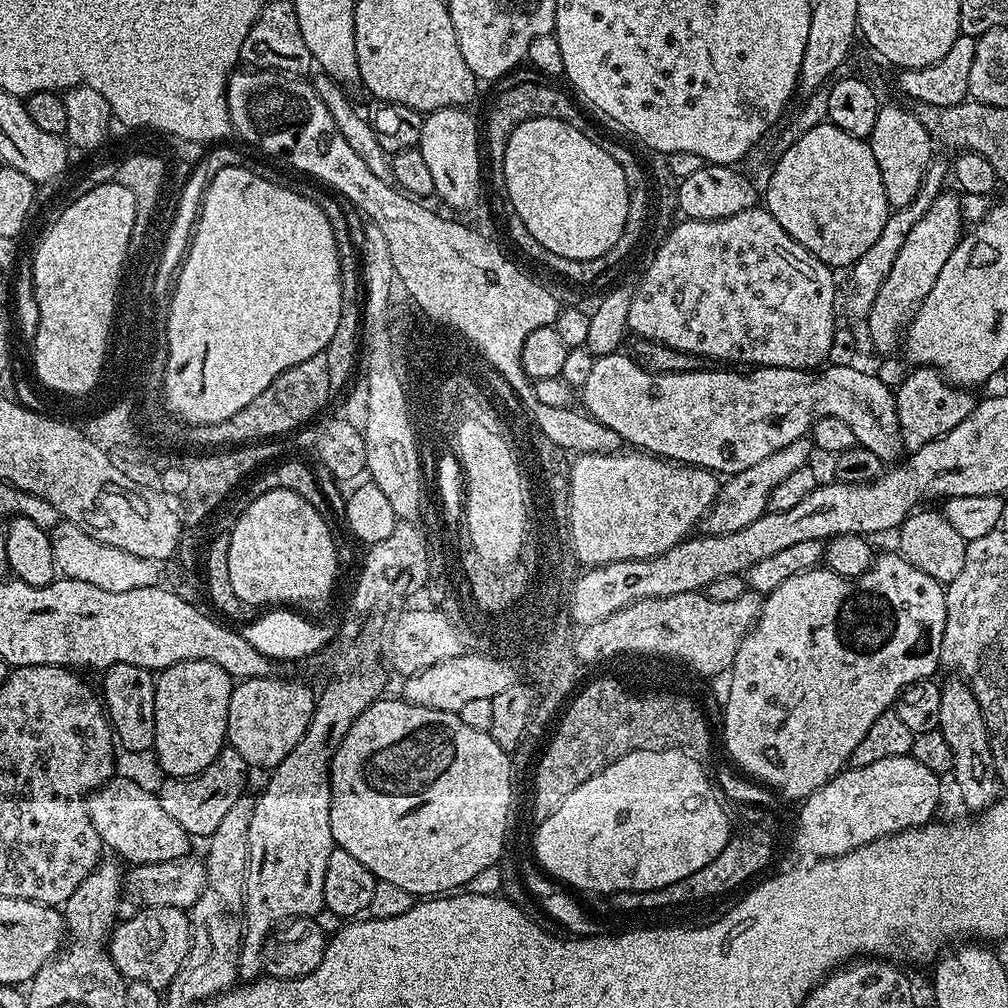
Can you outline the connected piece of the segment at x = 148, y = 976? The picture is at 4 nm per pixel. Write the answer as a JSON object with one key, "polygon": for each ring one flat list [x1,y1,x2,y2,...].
{"polygon":[[141,907,134,918,117,923,107,945,113,964,125,981,146,982,146,986,164,990,178,970,182,970,182,962,186,962,186,954,192,945,192,922,183,908]]}

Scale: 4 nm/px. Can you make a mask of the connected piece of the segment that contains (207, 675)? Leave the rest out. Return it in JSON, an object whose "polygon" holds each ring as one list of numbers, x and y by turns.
{"polygon":[[187,660,156,676,154,753,168,778,196,776,218,758,228,739,228,715,234,678,214,662]]}

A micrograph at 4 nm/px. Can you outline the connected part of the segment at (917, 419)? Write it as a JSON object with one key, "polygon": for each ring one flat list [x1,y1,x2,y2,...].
{"polygon":[[916,366,905,375,904,380,894,389,898,426,902,434,902,445,909,453,917,452,926,442,942,438,958,422,963,422,976,409,978,400,969,389,958,388,944,379,944,373,936,368]]}

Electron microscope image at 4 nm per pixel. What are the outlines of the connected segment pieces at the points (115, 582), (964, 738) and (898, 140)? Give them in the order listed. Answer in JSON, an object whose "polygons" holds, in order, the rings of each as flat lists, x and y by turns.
{"polygons":[[[61,522,51,529,52,549,56,552,56,566,59,575,74,578,78,582,90,582,94,586,102,586,102,590,142,590,142,586,154,586,162,580,162,568,150,558,138,558,138,554,126,554,126,550,118,550,114,546,106,546,98,542,98,538,90,538,86,530,78,530,78,526]],[[952,679,956,680,943,681,940,690,942,703,938,705,938,722,940,723,938,730,942,734,942,738,946,738,946,746,950,746,950,754,952,755,951,775,956,776,956,788,960,791,960,800,969,808,969,813,979,814,1001,799,1002,789,1000,779,996,776,996,767,992,765,992,747,988,737,988,727,984,721,984,712,978,706,978,698,974,698,972,687,963,679]],[[885,103,878,110,874,130,867,141,872,147,874,162,878,162,878,170,882,174,882,186,886,190,889,209,910,206,922,186,928,165,934,160,934,141,926,126,918,122,915,111,908,109,907,112,896,104]]]}

